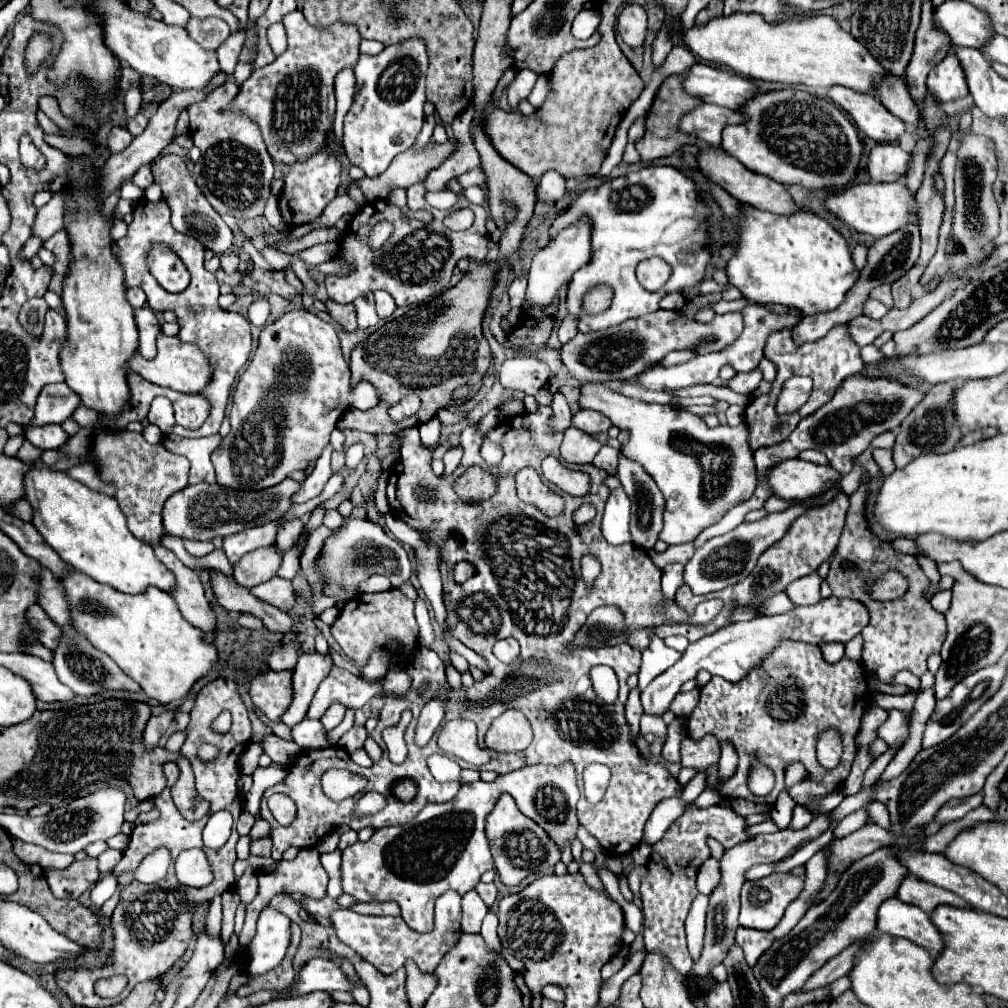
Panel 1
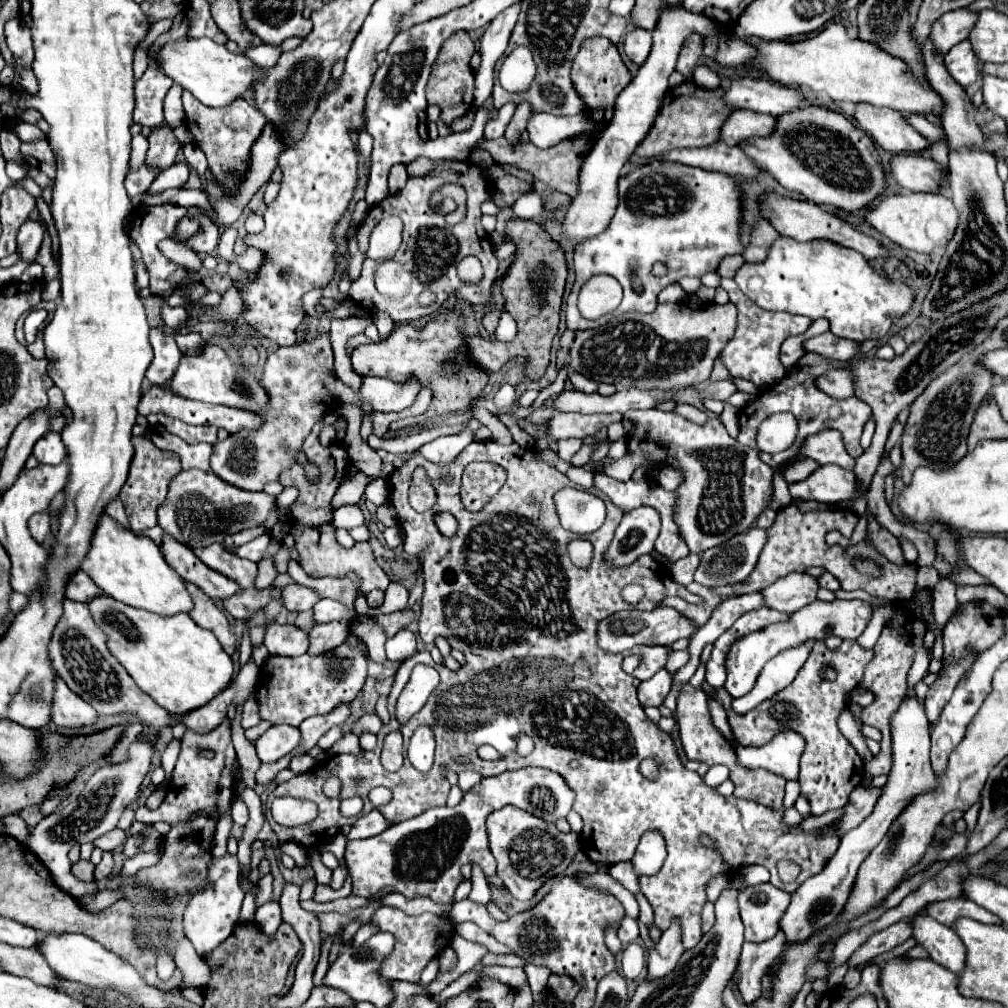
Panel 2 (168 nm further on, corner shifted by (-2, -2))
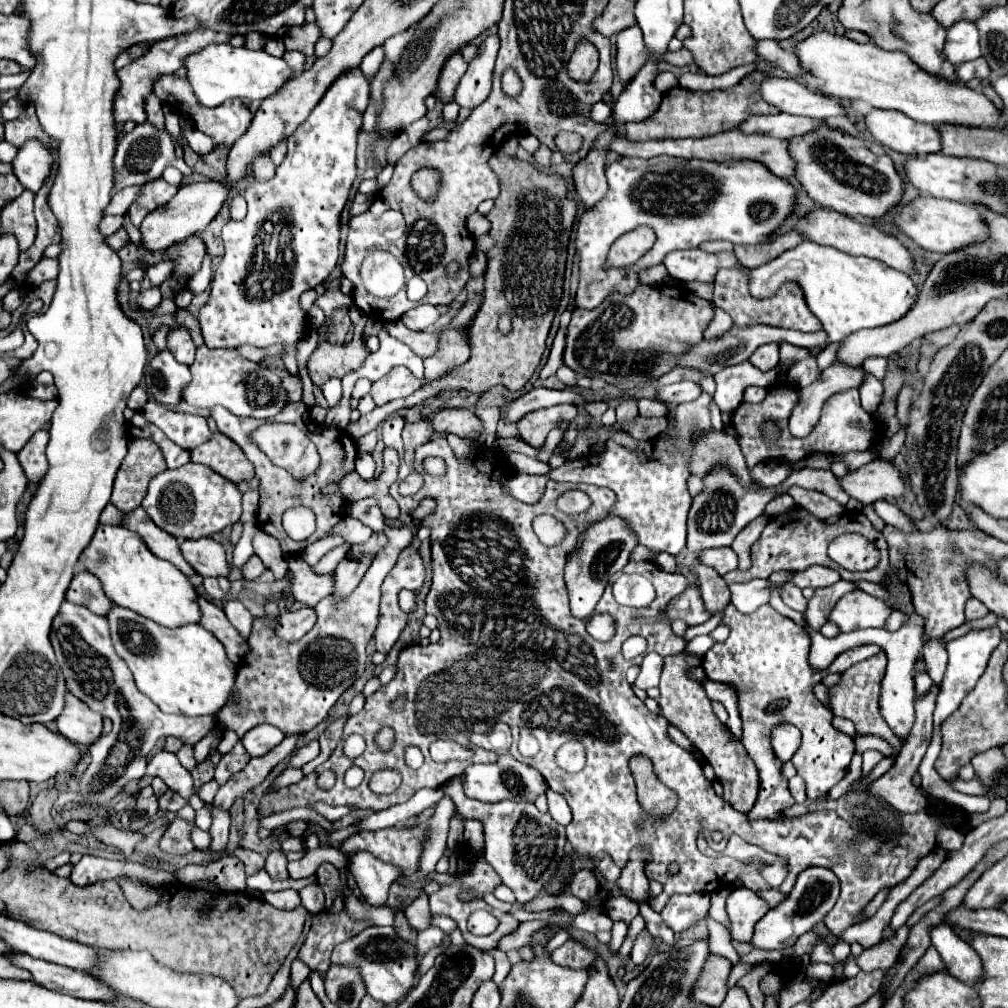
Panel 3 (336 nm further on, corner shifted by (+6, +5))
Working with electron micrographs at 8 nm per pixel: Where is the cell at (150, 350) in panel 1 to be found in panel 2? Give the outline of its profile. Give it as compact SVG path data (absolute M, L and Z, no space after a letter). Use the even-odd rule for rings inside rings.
M151 329L151 345L155 351L155 359L147 369L147 379L153 385L165 387L173 379L175 367L179 367L179 359L183 357L183 353L179 351L173 335L165 335L159 329Z

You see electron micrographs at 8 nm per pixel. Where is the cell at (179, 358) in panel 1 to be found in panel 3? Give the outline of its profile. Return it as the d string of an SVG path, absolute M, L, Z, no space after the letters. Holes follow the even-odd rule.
M201 344L197 348L197 358L191 364L191 374L193 380L183 388L183 400L191 406L209 410L219 404L237 416L253 418L273 418L285 406L279 376L263 364L241 358L233 348L207 348Z

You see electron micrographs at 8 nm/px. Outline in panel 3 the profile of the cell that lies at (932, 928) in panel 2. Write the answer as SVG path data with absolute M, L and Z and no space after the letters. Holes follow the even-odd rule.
M937 924L929 928L931 944L939 952L941 960L945 962L945 970L961 982L975 984L979 978L979 954L959 936L955 928L949 924Z

